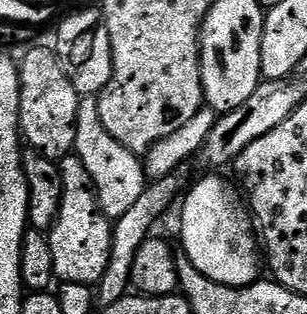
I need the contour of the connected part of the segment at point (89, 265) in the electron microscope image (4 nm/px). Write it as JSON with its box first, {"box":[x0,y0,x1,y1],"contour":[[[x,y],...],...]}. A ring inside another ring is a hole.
{"box":[49,156,112,287],"contour":[[[74,156],[58,159],[61,172],[61,208],[49,231],[53,268],[60,283],[72,282],[94,287],[109,268],[112,219],[105,217],[95,195],[95,185],[85,164]]]}

